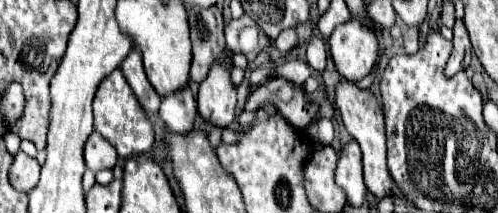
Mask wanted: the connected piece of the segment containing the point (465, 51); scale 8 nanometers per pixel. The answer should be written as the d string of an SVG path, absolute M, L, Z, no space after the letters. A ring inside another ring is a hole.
M455 21L455 27L453 27L453 53L445 65L445 75L447 77L453 77L455 73L459 71L465 71L471 63L471 41L469 41L469 35L467 35L467 29L463 25L463 21Z

